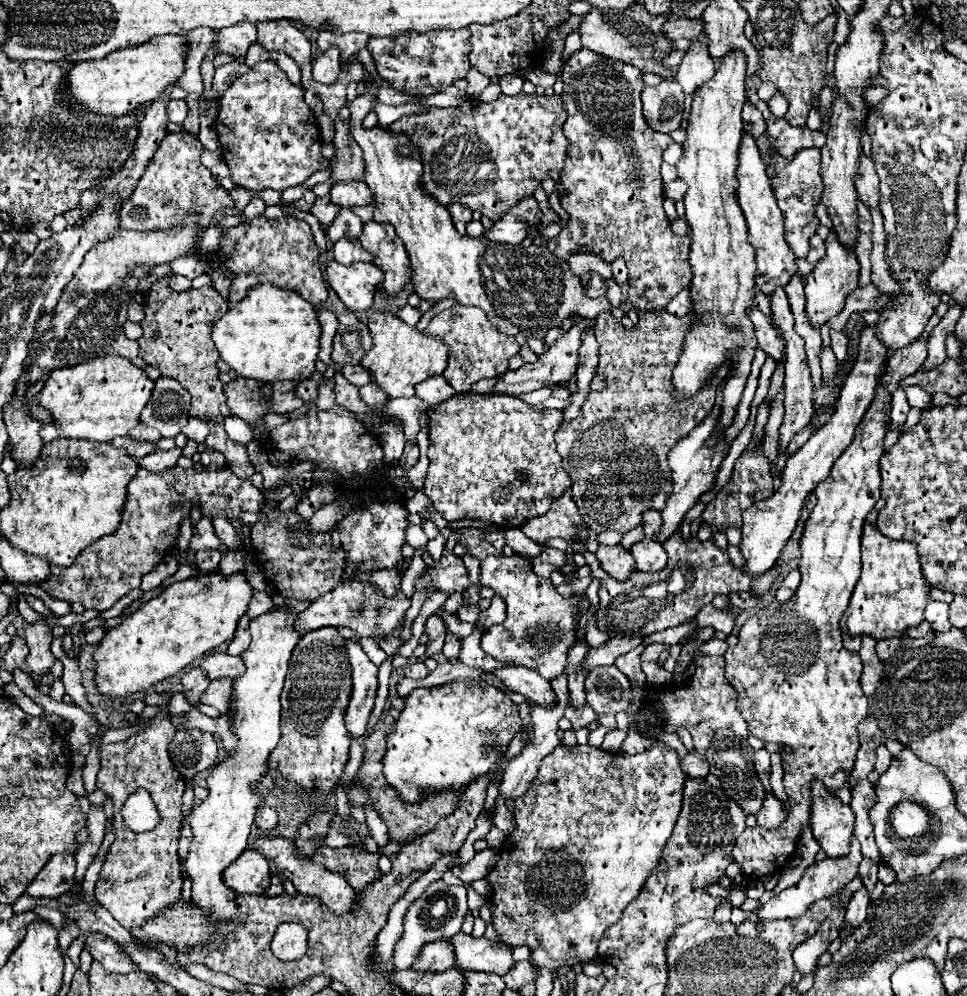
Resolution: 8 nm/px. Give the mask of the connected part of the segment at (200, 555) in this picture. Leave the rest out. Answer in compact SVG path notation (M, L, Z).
M205 549L205 551L197 551L197 561L195 561L195 565L197 565L199 571L211 573L211 571L217 569L219 561L221 561L221 553L219 553L217 549Z

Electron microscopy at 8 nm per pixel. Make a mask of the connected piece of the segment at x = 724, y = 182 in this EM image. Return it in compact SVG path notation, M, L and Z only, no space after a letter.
M731 53L719 65L715 79L695 91L687 127L687 141L683 143L683 155L677 163L679 179L683 179L689 187L685 195L685 215L693 233L689 259L693 267L691 287L695 315L699 323L685 337L685 347L673 371L673 387L675 395L679 397L695 395L711 377L713 369L729 361L735 367L735 373L729 375L727 385L723 387L725 399L721 407L721 431L733 423L735 407L745 389L745 381L749 377L751 361L757 347L751 331L751 321L745 315L757 293L753 291L757 263L755 249L747 237L747 223L737 201L737 165L739 145L743 137L741 109L747 101L747 97L743 97L745 71L747 65L743 55Z

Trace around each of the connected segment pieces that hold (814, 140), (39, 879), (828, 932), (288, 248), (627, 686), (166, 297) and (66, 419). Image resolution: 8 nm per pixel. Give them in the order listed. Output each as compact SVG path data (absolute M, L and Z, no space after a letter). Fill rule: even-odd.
M757 101L757 109L763 113L767 121L767 135L775 139L775 147L779 147L783 155L795 155L795 151L803 147L823 147L825 143L823 131L813 131L809 127L795 127L789 125L785 119L773 117L765 101Z
M65 851L63 855L57 853L39 871L39 875L31 883L31 887L27 887L27 893L33 895L33 897L59 897L59 895L63 895L63 893L67 893L71 889L73 881L75 881L75 855L69 853L69 851Z
M831 915L831 919L827 919L827 923L823 923L823 927L819 927L819 931L811 939L803 941L793 951L793 961L795 961L797 971L801 975L813 975L819 969L817 961L827 951L829 943L833 939L837 939L841 925L843 925L843 917L841 915Z
M261 215L231 229L221 227L221 223L215 223L215 227L219 231L217 255L225 259L227 267L233 267L233 303L243 301L249 289L261 283L289 287L315 307L327 299L327 285L325 281L321 283L321 251L315 245L311 227L303 219L281 217L271 221Z
M597 667L585 679L587 705L595 711L597 717L627 713L631 705L631 683L629 679L615 667Z
M159 279L149 287L143 311L145 319L141 321L143 335L139 339L139 357L145 359L147 365L157 367L165 377L171 377L183 385L183 389L191 395L191 417L215 419L217 423L223 423L223 417L231 415L231 409L225 403L223 383L219 381L217 361L220 354L211 339L211 331L215 313L225 313L227 301L213 287L175 293L167 279ZM209 369L215 371L215 379L205 379Z
M105 355L85 363L51 371L41 391L41 405L53 415L63 437L111 441L117 435L129 435L139 425L139 415L151 399L155 381L119 355Z

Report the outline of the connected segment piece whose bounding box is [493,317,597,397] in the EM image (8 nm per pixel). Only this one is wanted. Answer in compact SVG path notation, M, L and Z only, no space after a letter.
M579 317L575 325L571 325L569 331L565 331L565 335L557 337L555 343L549 347L547 353L539 355L539 359L535 363L527 363L521 369L515 371L507 371L501 377L497 377L497 383L493 387L495 393L503 393L503 395L513 395L519 397L525 391L533 391L539 387L549 387L551 383L561 383L561 381L569 381L575 371L577 371L577 363L579 363L579 347L583 345L583 335L589 333L591 329L595 329L595 321L597 319L589 319L589 317Z

